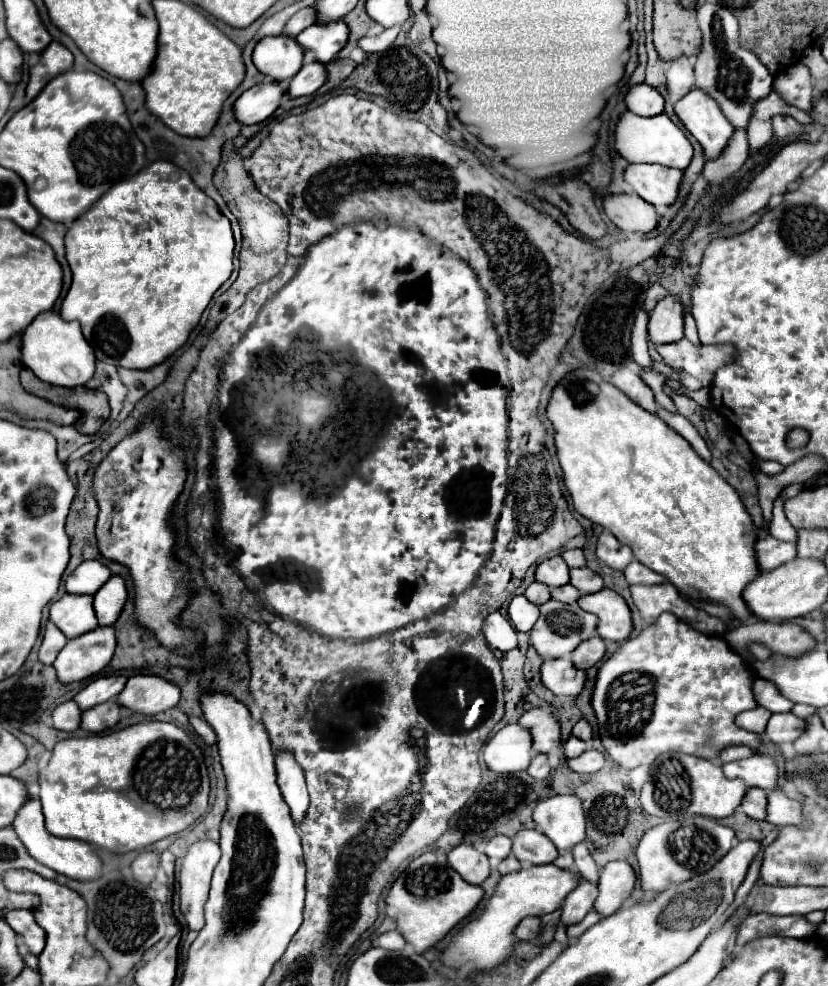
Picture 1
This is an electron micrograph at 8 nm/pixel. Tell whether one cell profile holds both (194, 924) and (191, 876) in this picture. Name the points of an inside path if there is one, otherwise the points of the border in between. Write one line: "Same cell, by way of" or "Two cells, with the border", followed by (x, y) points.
Same cell, by way of (195, 900)

